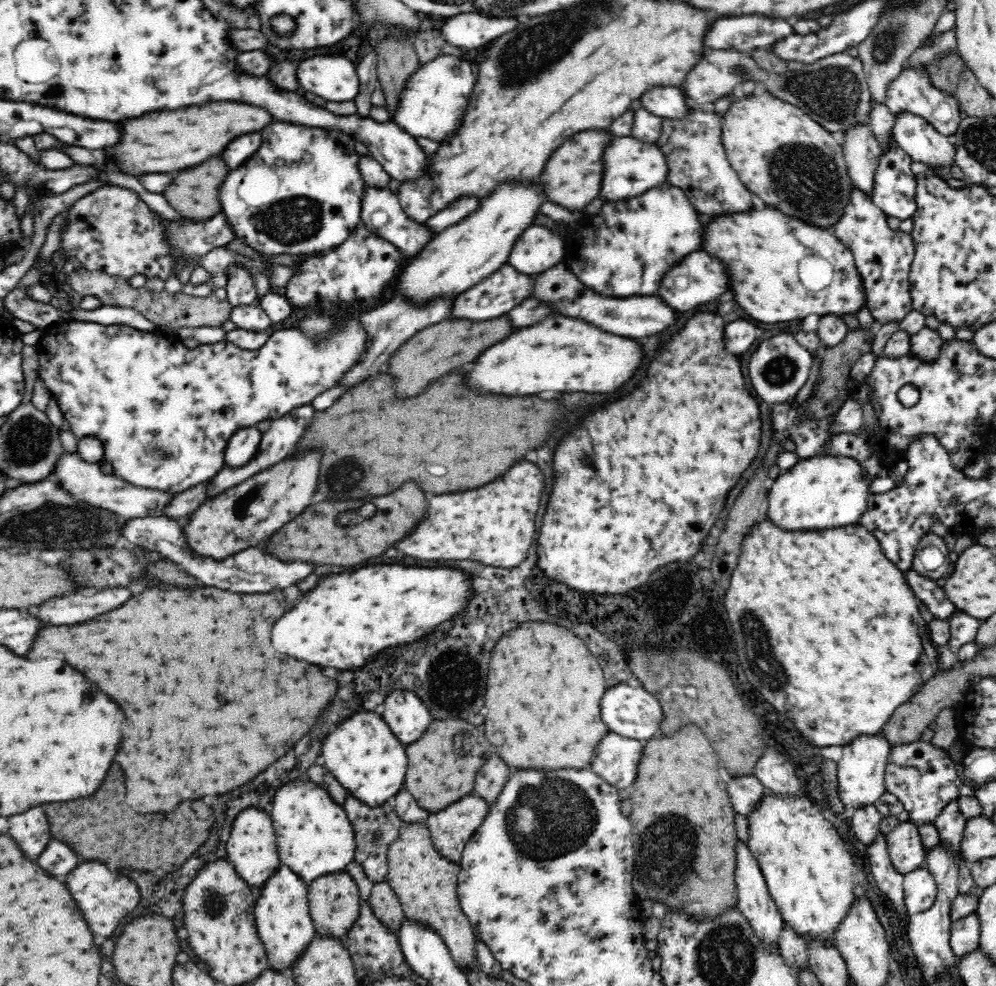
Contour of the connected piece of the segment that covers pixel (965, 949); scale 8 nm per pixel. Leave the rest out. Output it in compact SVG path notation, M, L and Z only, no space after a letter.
M976 912L969 914L966 918L952 921L949 943L957 957L966 956L978 949L979 930Z

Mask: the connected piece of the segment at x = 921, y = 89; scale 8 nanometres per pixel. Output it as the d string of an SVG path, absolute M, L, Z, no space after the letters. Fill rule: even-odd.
M922 65L912 70L911 68L903 70L900 76L896 77L896 80L888 86L888 98L885 105L895 118L902 113L915 114L918 118L924 118L924 121L928 122L939 134L950 139L958 132L962 122L957 98L945 94L942 90L937 90L931 84L931 78L923 72Z

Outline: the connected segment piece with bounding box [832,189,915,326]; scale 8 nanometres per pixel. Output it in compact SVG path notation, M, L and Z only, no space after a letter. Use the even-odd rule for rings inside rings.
M852 190L852 198L847 205L846 212L838 221L838 224L832 230L836 238L852 251L855 258L859 275L866 291L867 309L876 320L876 325L885 325L888 323L899 324L901 320L912 310L912 299L910 298L910 279L909 272L915 255L914 241L910 233L903 231L893 231L888 227L886 214L874 205L868 196L865 196L860 190Z

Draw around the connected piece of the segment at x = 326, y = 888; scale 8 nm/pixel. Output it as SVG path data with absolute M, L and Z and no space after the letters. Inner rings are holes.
M340 871L317 878L307 885L307 889L309 913L318 936L344 940L359 915L361 899L356 881L347 871Z

